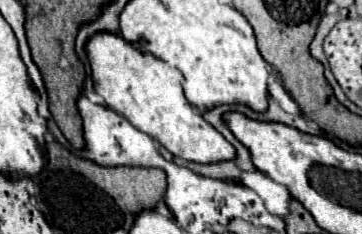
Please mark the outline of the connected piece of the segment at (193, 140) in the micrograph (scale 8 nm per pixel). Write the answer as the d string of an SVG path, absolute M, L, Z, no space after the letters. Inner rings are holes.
M95 34L87 44L87 54L95 90L103 102L125 116L137 130L159 140L173 156L197 164L217 164L237 156L237 150L187 102L177 68L167 66L151 54L141 54L115 34Z

